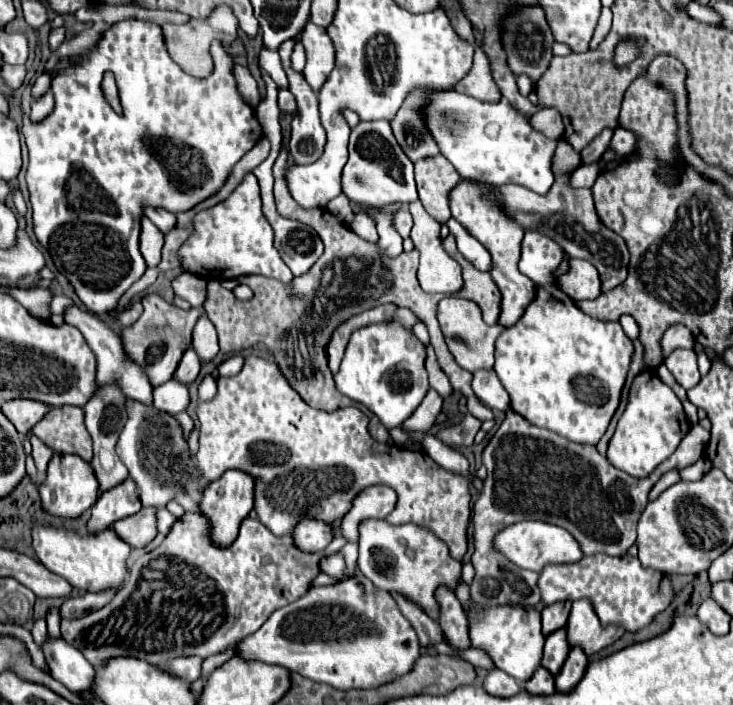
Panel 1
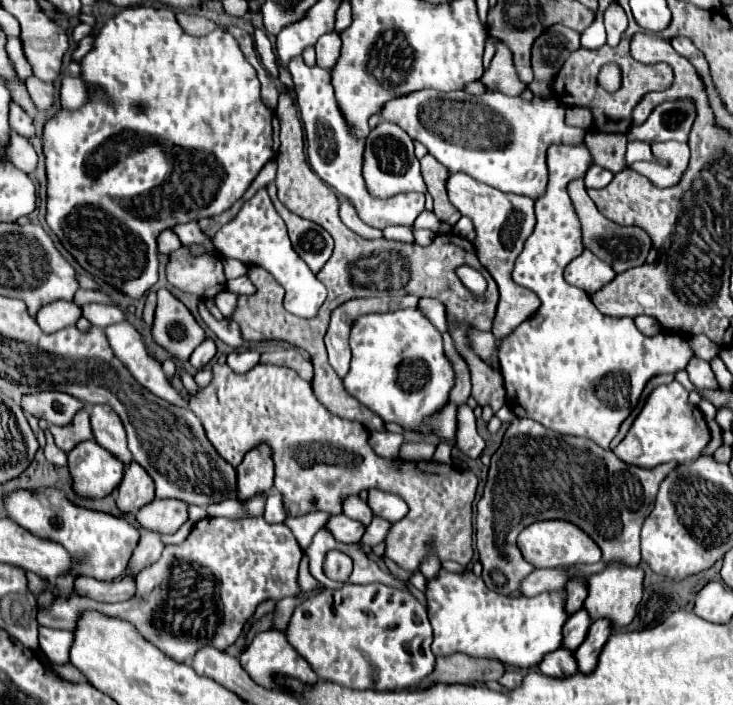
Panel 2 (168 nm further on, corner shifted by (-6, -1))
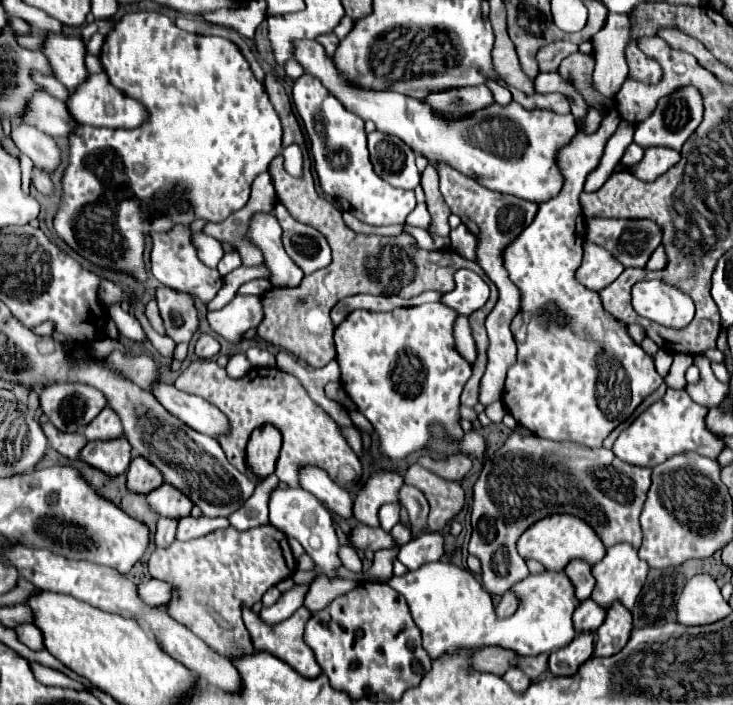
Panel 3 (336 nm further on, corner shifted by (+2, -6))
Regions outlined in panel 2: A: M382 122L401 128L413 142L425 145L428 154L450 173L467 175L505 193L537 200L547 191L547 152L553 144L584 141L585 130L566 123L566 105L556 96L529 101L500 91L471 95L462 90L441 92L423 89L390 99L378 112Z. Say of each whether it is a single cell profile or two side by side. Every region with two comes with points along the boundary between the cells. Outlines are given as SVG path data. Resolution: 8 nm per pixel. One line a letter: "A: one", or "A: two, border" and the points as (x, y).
A: one

